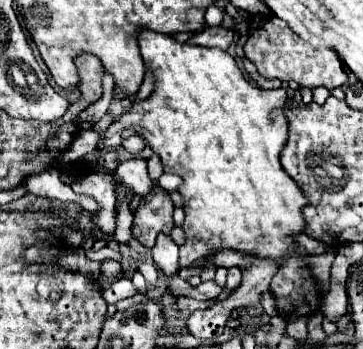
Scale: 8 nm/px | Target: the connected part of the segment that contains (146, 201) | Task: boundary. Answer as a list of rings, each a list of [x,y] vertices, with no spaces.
[[[156,190],[150,196],[142,198],[142,202],[134,214],[134,224],[132,224],[134,238],[142,246],[152,248],[156,242],[156,236],[160,232],[170,234],[170,230],[174,226],[172,210],[174,210],[174,204],[164,190]]]

